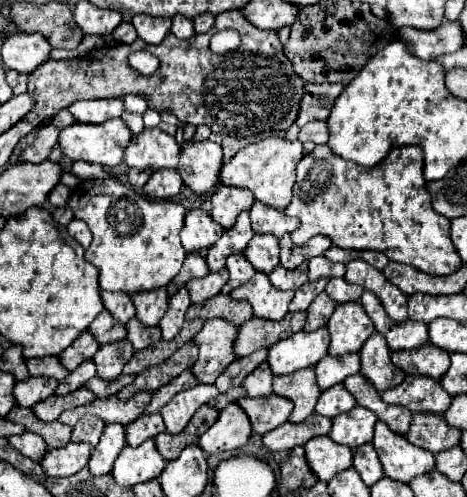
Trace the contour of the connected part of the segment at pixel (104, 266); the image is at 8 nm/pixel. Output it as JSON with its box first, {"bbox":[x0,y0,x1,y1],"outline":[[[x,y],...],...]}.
{"bbox":[69,178,187,292],"outline":[[[115,178],[105,180],[85,180],[75,186],[69,208],[73,210],[75,218],[87,222],[93,232],[93,242],[85,250],[85,260],[91,262],[99,270],[99,286],[111,292],[139,292],[139,290],[153,290],[167,286],[171,278],[177,276],[187,252],[179,242],[179,230],[183,228],[185,208],[179,202],[157,202],[147,200],[129,182],[121,182]]]}

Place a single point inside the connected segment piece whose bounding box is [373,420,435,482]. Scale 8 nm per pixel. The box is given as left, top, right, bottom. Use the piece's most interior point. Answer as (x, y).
(401, 461)

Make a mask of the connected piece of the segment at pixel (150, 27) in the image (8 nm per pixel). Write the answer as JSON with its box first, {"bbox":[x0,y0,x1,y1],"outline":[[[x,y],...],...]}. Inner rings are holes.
{"bbox":[133,14,171,44],"outline":[[[147,14],[133,16],[133,26],[141,40],[147,44],[159,44],[171,32],[171,18],[153,18]]]}

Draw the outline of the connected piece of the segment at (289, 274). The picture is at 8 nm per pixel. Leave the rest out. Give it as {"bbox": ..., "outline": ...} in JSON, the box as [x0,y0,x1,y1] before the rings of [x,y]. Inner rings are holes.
{"bbox":[269,262,307,290],"outline":[[[303,262],[295,270],[287,270],[283,266],[277,266],[269,274],[269,280],[279,290],[297,290],[297,288],[301,288],[307,282],[307,262]]]}

